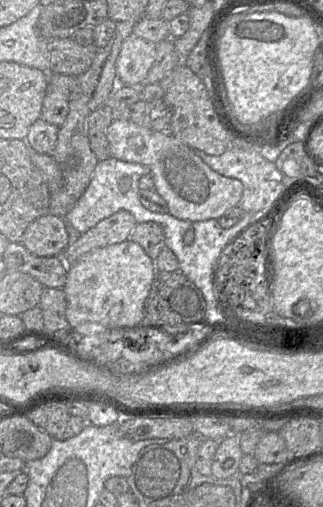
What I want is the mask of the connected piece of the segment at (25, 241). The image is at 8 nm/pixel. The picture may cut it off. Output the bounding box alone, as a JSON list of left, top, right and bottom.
[21,213,69,257]

